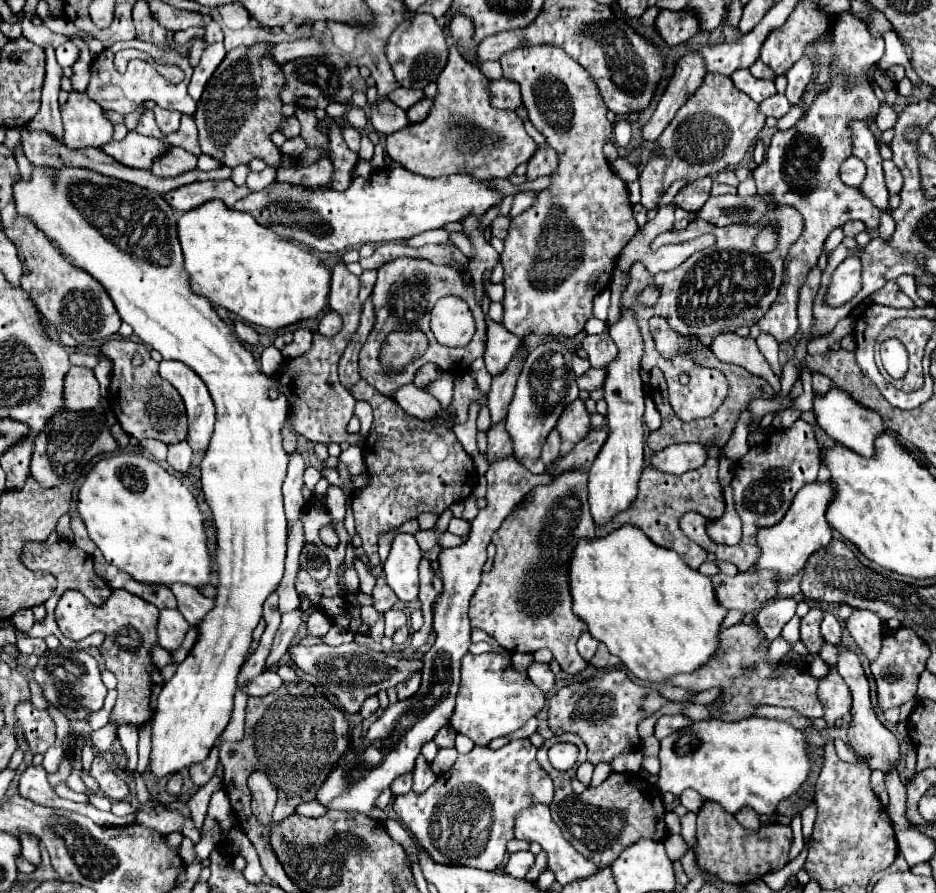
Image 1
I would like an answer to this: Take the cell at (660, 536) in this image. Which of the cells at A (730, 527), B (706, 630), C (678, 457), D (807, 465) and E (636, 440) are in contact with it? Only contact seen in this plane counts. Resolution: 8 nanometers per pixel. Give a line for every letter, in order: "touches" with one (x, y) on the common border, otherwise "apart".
A: touches (724, 508)
B: touches (652, 542)
C: touches (678, 474)
D: touches (689, 537)
E: touches (627, 506)

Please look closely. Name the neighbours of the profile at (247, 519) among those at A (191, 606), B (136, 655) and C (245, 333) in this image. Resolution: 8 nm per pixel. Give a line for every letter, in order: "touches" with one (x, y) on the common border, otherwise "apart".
A: touches (207, 613)
B: touches (156, 701)
C: touches (235, 334)

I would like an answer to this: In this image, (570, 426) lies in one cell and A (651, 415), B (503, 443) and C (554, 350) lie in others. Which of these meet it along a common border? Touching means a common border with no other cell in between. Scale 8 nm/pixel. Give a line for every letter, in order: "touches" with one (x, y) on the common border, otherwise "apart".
A: apart
B: apart
C: touches (563, 410)

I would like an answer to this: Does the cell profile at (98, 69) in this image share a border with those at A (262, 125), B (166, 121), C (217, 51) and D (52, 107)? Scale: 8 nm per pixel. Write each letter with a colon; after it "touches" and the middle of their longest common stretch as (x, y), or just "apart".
A: touches (196, 108)
B: touches (169, 109)
C: touches (188, 85)
D: apart

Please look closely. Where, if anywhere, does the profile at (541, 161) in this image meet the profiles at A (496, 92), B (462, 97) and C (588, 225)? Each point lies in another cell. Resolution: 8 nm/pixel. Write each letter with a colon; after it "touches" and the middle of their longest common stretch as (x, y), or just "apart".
A: apart
B: touches (533, 154)
C: touches (556, 154)

